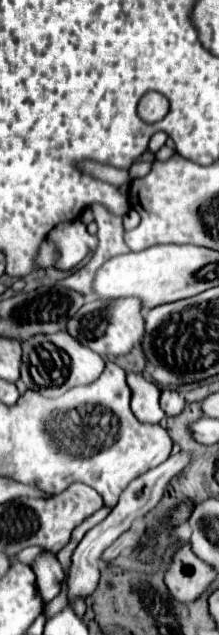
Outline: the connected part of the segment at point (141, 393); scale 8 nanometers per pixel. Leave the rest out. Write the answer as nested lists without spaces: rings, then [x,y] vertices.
[[[128,373],[128,387],[132,391],[132,413],[142,423],[160,423],[166,415],[160,407],[160,389],[136,373]]]

